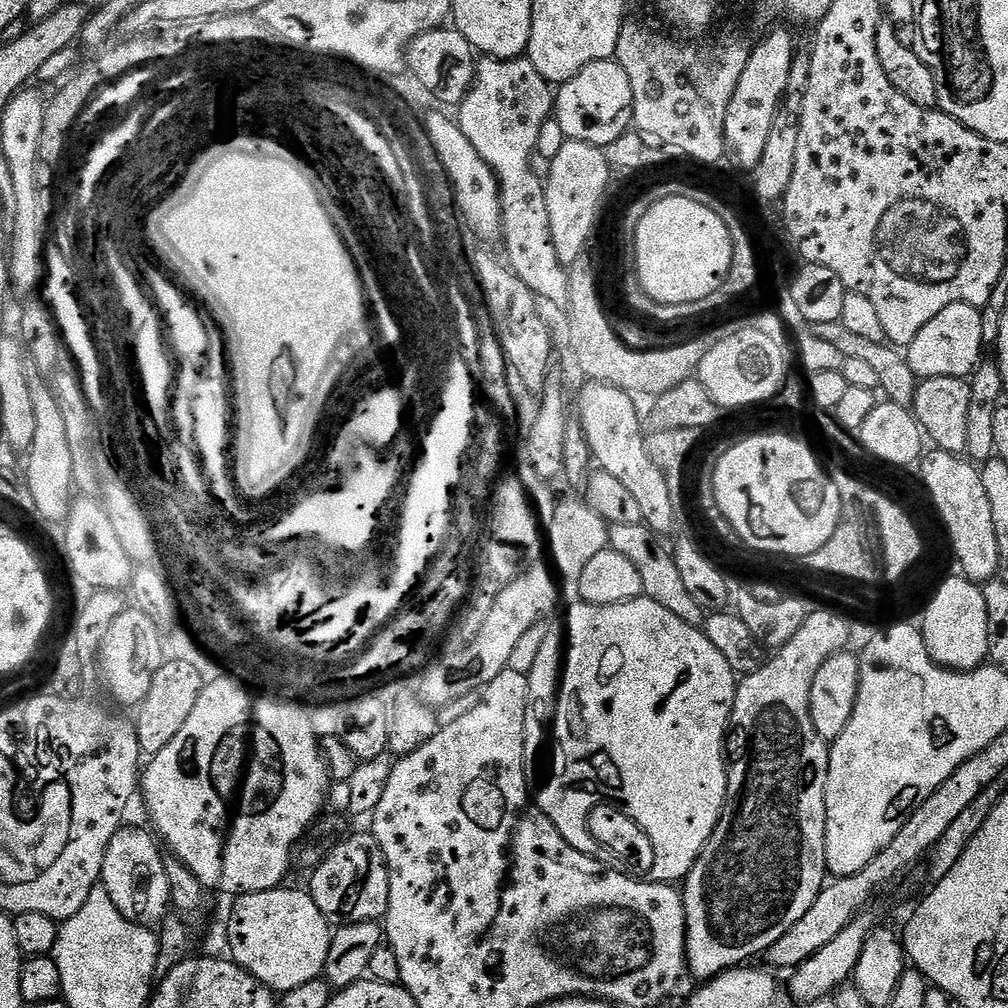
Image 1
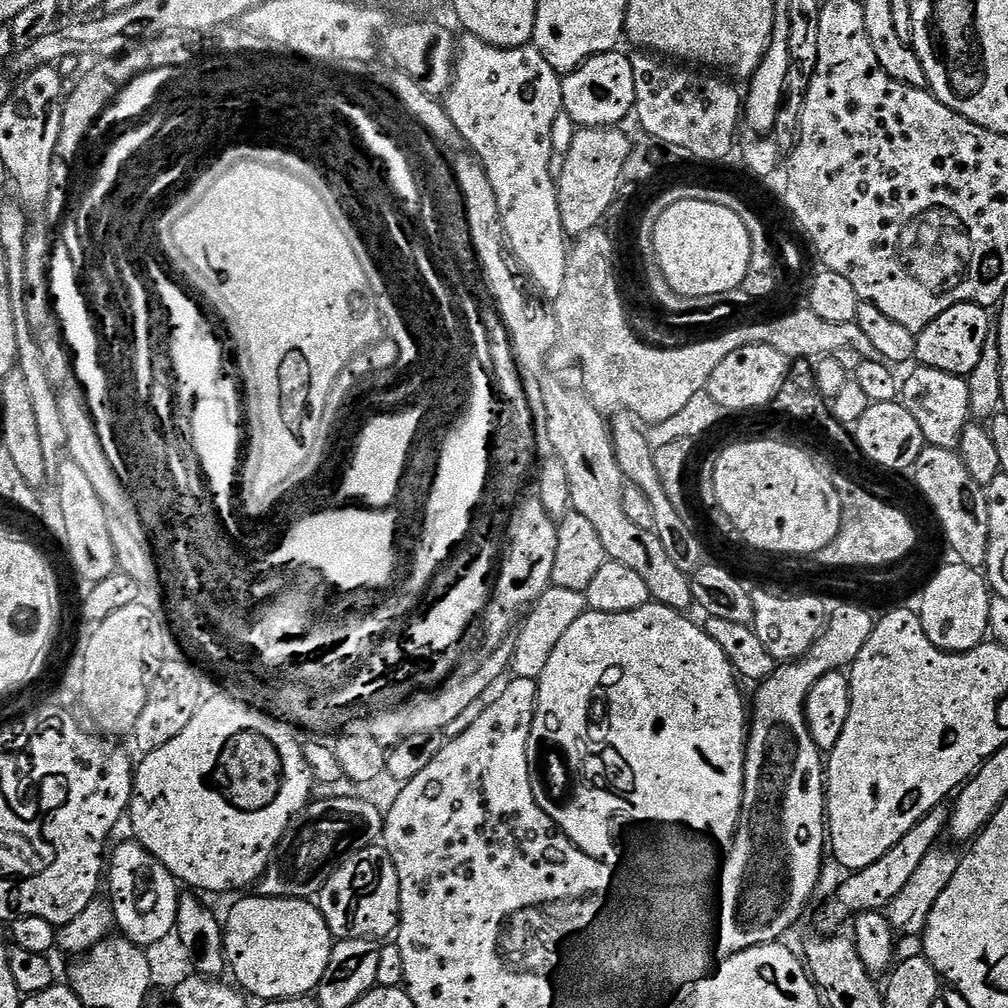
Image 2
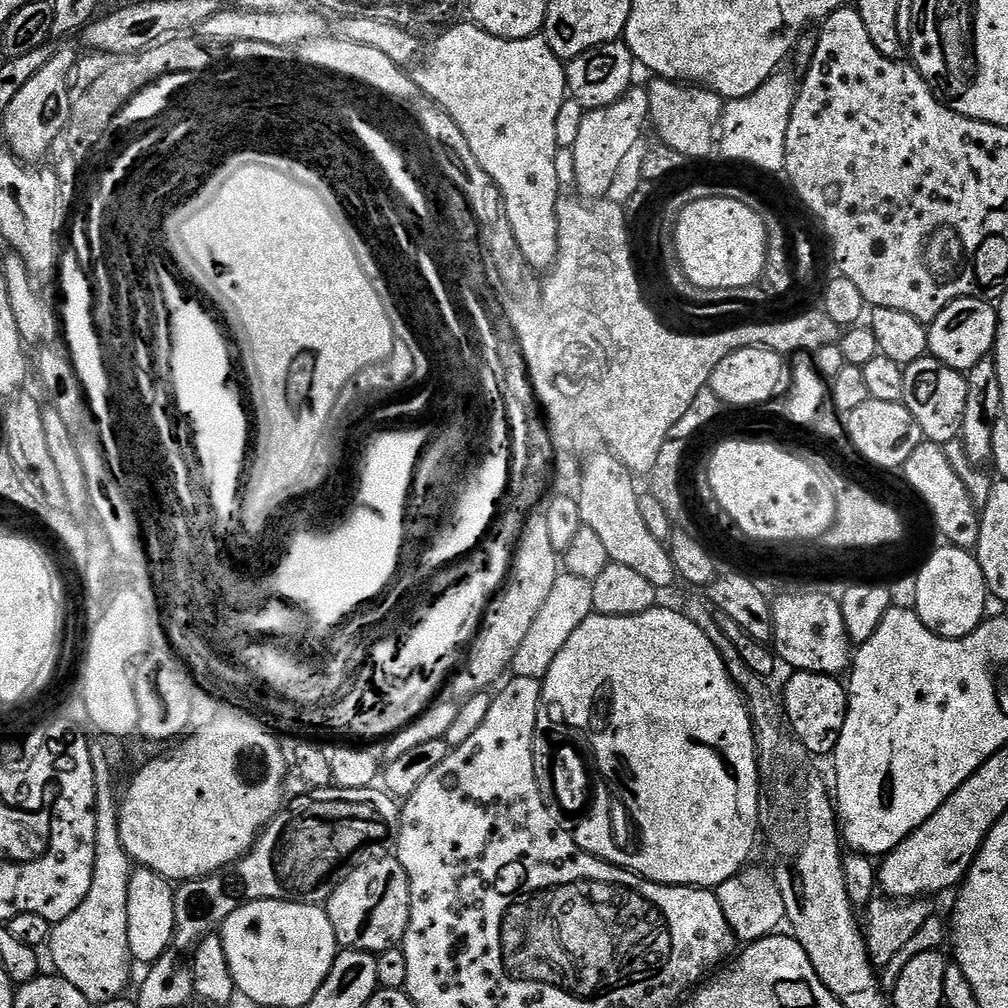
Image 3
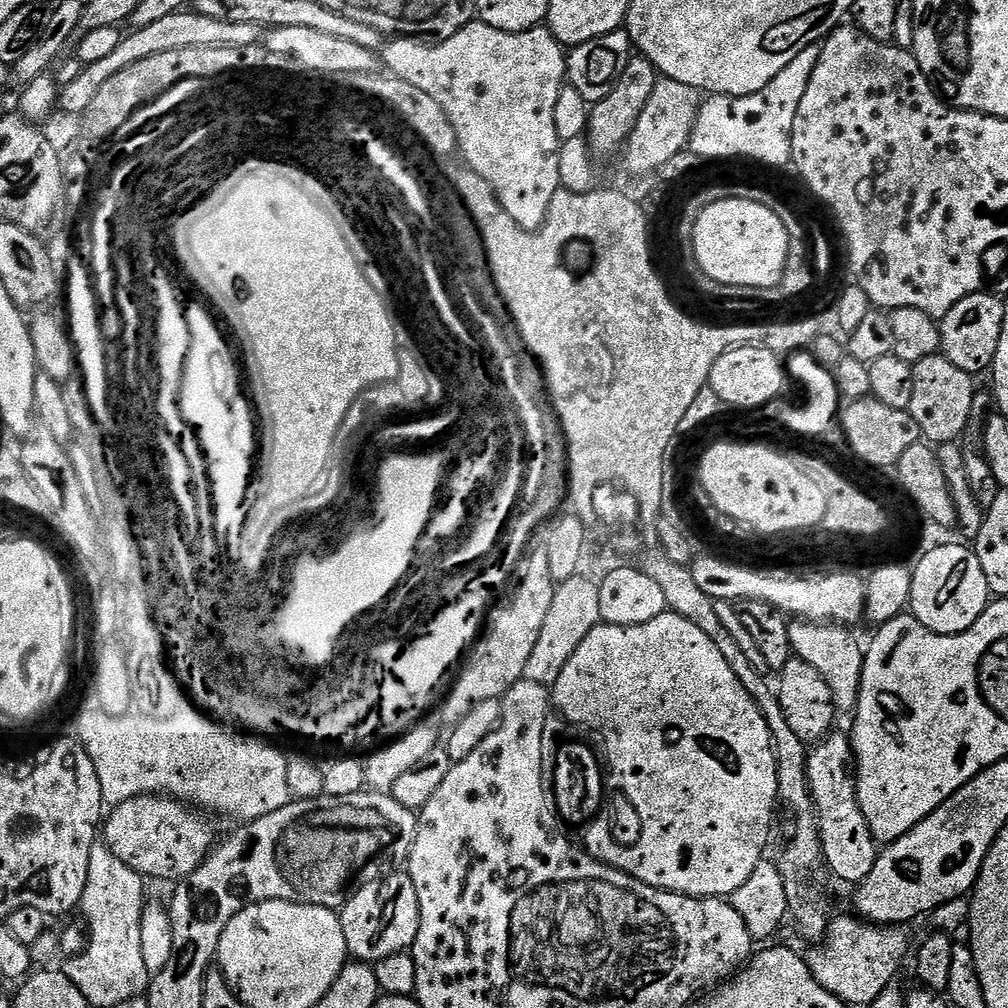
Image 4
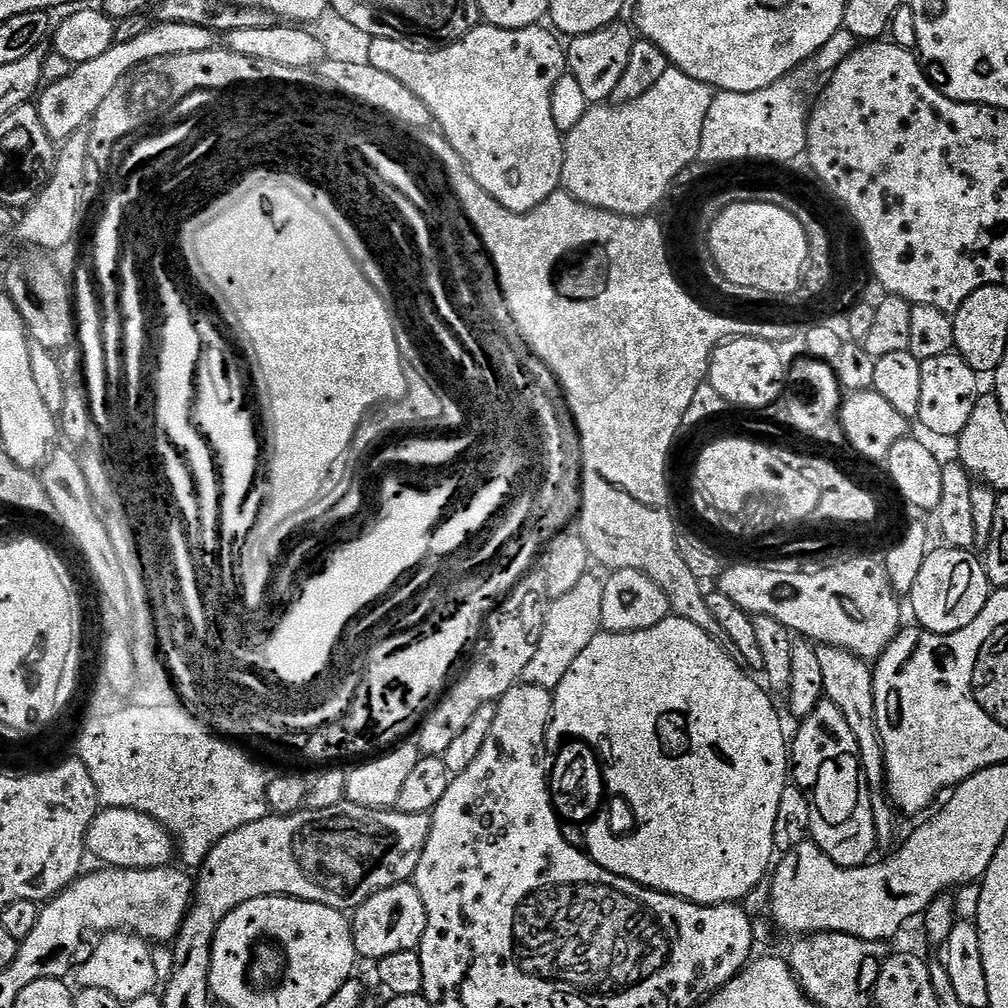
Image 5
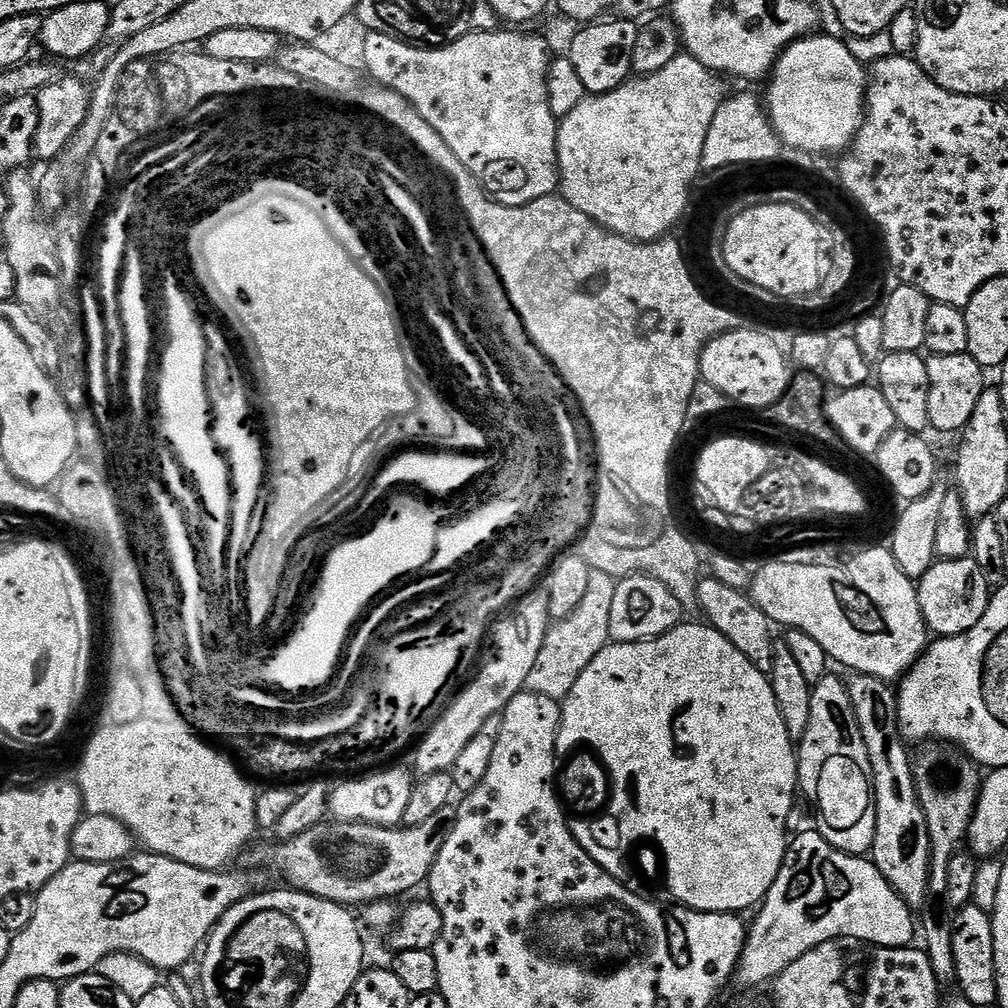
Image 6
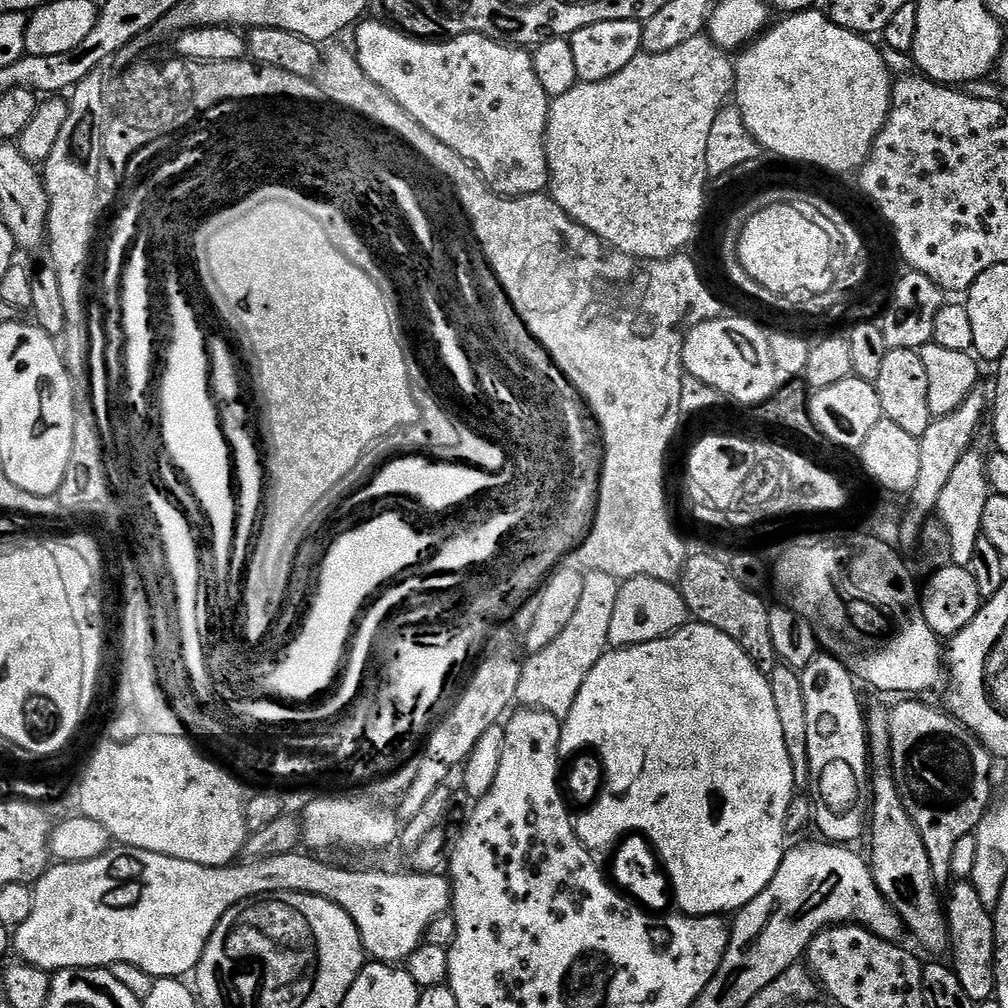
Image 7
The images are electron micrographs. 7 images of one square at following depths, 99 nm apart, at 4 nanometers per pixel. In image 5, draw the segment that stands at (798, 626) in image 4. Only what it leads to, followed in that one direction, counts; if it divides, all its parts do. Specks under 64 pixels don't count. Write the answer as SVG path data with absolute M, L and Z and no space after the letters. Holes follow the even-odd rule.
M825 644L817 647L818 663L822 666L822 682L824 694L838 710L842 710L842 718L850 725L854 738L858 738L860 764L864 767L864 779L872 792L872 809L874 810L874 826L876 827L876 843L881 849L892 850L903 841L906 835L905 817L894 807L887 791L884 774L884 752L880 748L880 736L876 733L876 715L874 714L874 678L873 665L847 652L845 648Z

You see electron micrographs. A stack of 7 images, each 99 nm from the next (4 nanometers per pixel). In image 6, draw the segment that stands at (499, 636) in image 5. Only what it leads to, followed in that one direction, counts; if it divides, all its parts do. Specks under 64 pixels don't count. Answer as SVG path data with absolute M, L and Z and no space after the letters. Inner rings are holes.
M537 586L529 590L525 596L521 596L503 614L497 615L490 624L490 640L492 645L488 648L488 657L484 660L484 665L476 672L476 677L465 686L464 689L455 693L454 699L445 707L444 711L432 721L427 732L419 737L415 745L416 753L412 756L411 767L417 777L429 776L435 772L449 771L454 762L458 760L458 754L462 754L462 749L470 742L474 734L486 724L490 718L500 716L504 708L520 692L525 691L530 670L534 670L534 661L538 658L539 651L542 650L542 642L546 642L546 634L553 618L550 614L550 594L547 587Z

